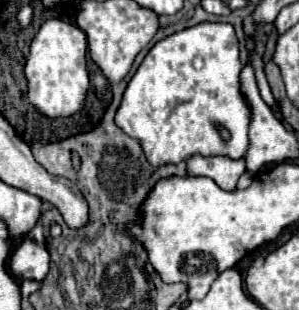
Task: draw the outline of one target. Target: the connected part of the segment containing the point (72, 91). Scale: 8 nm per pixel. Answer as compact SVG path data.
M49 19L31 41L31 53L25 63L29 83L29 101L47 117L67 117L81 109L89 89L87 75L87 37L67 21Z

